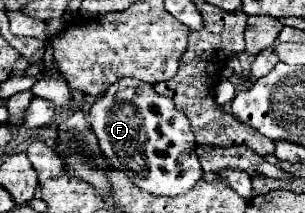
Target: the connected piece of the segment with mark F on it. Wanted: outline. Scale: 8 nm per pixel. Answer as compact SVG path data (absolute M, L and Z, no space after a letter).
M122 78L100 96L88 114L92 132L106 158L146 192L162 196L186 194L200 178L196 140L190 122L174 106L172 98L158 94L138 78Z

